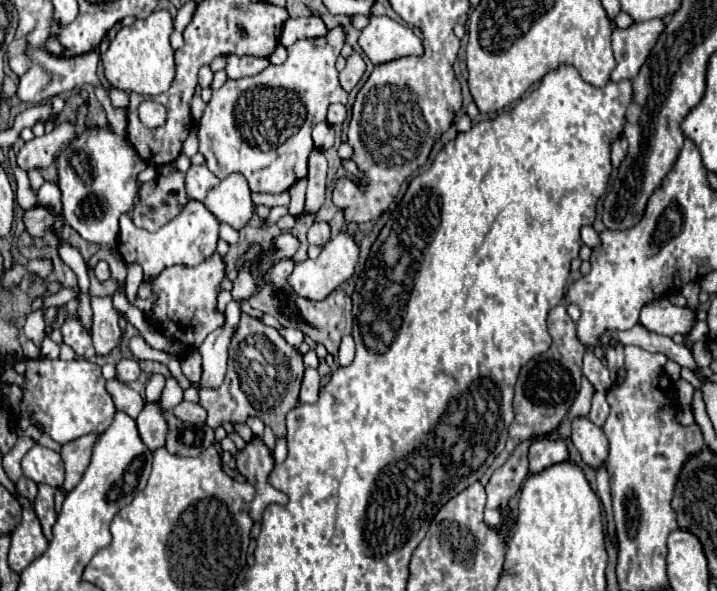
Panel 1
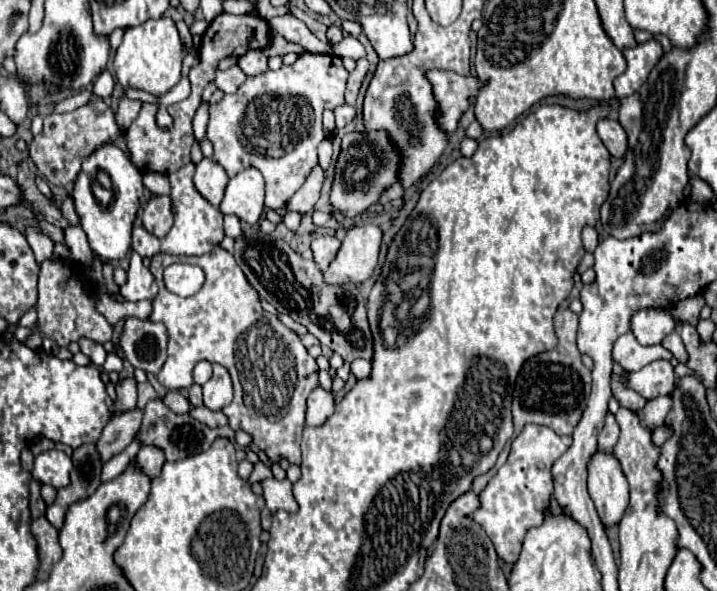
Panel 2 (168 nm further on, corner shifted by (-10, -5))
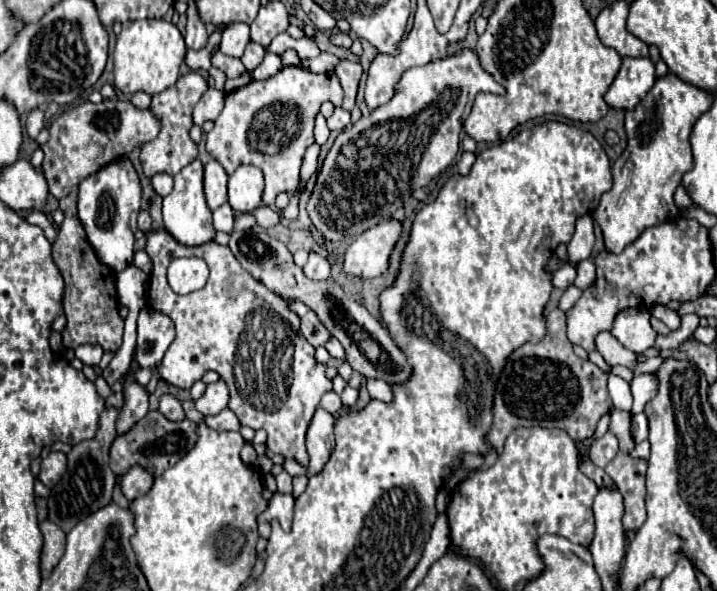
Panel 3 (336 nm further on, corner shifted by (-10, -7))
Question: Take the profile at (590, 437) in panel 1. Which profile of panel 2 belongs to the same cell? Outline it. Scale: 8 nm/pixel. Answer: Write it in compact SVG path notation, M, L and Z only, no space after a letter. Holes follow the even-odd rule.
M613 451L593 453L587 465L587 473L589 473L589 495L597 507L601 523L603 525L619 523L627 509L629 485L627 477L623 477L623 469Z

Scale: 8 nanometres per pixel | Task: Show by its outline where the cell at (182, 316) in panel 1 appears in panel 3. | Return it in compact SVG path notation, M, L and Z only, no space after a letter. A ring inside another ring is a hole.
M157 229L149 233L147 245L149 249L145 247L145 251L149 251L149 257L153 259L147 301L155 311L169 315L175 323L175 339L171 347L165 351L161 363L157 365L157 373L171 385L189 390L195 381L202 378L205 371L213 369L227 383L231 391L229 409L239 417L241 425L247 425L251 429L265 429L269 435L267 447L273 453L279 453L283 457L293 457L307 467L309 455L305 449L305 433L319 407L321 397L327 391L331 391L333 383L331 379L325 377L325 365L315 359L315 347L309 345L299 333L299 317L289 309L291 301L275 295L273 291L267 291L263 283L259 283L249 271L241 267L241 263L235 259L235 255L227 245L209 241L199 247L187 247L181 245L167 229ZM191 255L207 259L211 275L203 289L179 297L177 293L171 291L165 273L173 257L191 257ZM255 309L267 309L271 313L271 319L247 319L247 315L253 313Z

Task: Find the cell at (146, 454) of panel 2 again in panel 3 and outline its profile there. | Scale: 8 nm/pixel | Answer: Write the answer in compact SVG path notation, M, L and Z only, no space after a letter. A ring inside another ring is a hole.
M131 467L131 471L121 477L121 491L129 501L137 499L139 495L145 495L151 489L151 485L153 475L143 467Z

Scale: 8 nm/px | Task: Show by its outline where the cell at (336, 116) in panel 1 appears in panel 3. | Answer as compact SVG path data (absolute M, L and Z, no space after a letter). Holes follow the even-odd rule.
M335 107L333 115L327 119L327 125L329 125L329 129L333 129L333 131L345 129L345 127L349 125L349 113L343 111L341 107Z

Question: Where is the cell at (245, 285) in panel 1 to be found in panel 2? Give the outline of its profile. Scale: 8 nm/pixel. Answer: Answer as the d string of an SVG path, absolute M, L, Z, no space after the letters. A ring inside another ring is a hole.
M215 363L213 365L213 375L211 379L203 385L203 403L205 407L219 411L227 403L233 401L233 385L231 385L231 375L223 365Z

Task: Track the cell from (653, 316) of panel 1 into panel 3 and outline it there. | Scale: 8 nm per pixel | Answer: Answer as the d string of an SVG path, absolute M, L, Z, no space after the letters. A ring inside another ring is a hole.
M643 307L623 309L609 331L623 347L641 353L655 343L655 331L649 323L649 311Z

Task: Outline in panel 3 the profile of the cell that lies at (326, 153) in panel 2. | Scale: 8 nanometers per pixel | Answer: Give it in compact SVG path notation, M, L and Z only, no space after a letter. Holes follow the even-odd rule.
M319 113L319 115L315 117L315 141L317 141L319 145L323 145L323 143L327 141L327 137L329 137L329 127L327 127L327 123L325 123L325 117Z

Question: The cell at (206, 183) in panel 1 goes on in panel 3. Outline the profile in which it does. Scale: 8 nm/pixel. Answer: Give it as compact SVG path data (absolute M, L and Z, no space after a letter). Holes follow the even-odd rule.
M215 159L205 163L205 197L211 211L227 201L227 173Z

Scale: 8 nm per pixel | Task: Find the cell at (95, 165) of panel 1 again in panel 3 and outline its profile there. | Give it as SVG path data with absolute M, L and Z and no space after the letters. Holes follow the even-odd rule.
M117 159L101 167L79 185L79 219L87 231L101 263L113 271L123 271L133 263L133 243L137 231L137 213L141 211L141 183L129 159Z

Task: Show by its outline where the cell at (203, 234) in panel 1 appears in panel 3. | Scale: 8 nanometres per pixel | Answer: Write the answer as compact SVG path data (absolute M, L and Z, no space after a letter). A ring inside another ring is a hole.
M199 159L191 161L175 175L175 187L163 199L163 221L165 229L183 245L201 245L213 241L215 229L211 225L211 209L207 207L203 195L203 163Z

